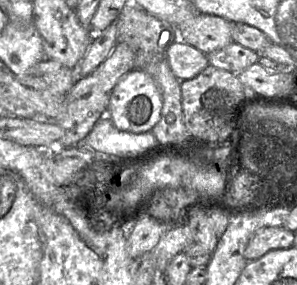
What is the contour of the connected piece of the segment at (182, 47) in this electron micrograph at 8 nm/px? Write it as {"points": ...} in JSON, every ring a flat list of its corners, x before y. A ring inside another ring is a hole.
{"points":[[175,42,167,49,171,71,180,81,199,75,208,65,206,54,184,42]]}

